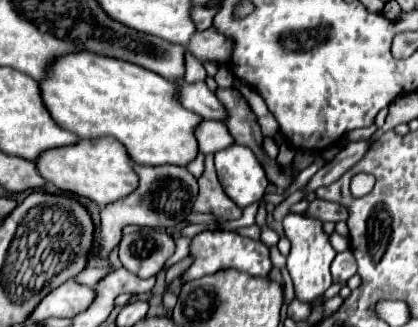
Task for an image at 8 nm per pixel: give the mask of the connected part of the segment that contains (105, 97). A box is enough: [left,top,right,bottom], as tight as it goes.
[40,52,204,168]

